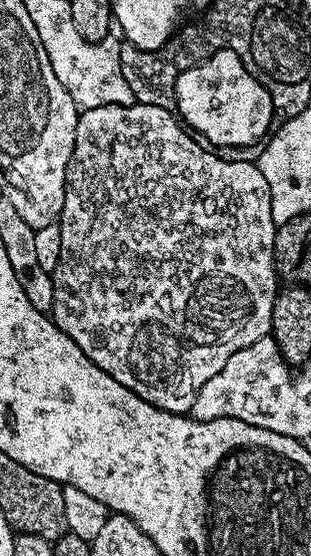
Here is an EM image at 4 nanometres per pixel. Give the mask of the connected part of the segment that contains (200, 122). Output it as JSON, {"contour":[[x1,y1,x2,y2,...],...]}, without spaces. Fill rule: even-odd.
{"contour":[[224,53,207,56,204,61,202,65,187,66,177,74,175,94,189,91,194,97,194,103,183,103,181,120,197,134,203,133,211,146,220,149,244,147,260,139,262,141,275,118,268,89,254,83,239,62,238,55]]}

